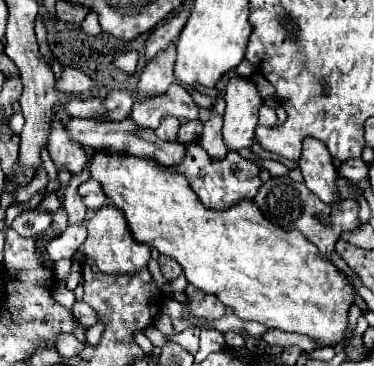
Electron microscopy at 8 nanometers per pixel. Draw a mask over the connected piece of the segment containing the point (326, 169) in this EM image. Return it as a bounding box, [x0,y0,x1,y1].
[298,136,338,202]

